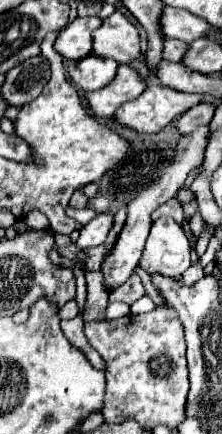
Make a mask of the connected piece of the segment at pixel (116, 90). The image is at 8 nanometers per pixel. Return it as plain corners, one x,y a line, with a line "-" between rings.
119,65
117,75
109,85
97,91
85,91
83,99
97,119
111,121
113,111
119,105
137,99
143,91
145,91
145,81
137,75
137,71
131,69
129,65

